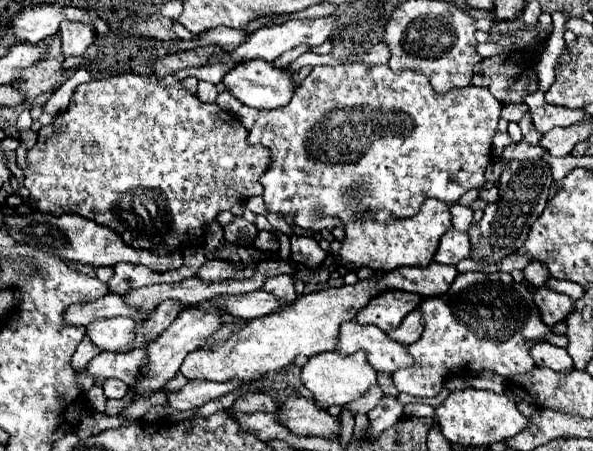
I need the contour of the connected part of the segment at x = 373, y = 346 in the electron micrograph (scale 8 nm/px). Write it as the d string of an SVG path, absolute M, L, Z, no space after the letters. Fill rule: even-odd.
M346 321L340 325L336 351L340 355L364 351L368 363L376 371L386 373L394 373L400 367L408 367L414 361L410 359L406 345L390 341L390 337L374 325L360 325L356 321Z

